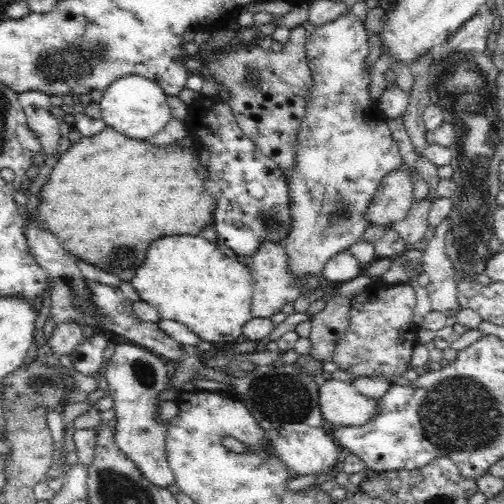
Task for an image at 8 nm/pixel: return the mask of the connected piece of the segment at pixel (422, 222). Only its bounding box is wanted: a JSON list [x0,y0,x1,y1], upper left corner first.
[392,192,435,249]

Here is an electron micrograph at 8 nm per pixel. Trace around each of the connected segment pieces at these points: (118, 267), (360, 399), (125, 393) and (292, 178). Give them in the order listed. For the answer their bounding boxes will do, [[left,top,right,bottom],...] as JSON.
[[36,125,217,281],[320,380,380,427],[105,343,174,488],[283,11,403,293]]

